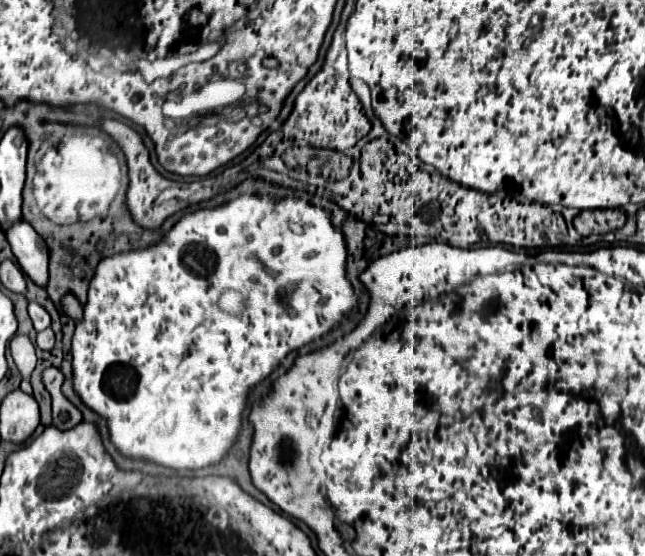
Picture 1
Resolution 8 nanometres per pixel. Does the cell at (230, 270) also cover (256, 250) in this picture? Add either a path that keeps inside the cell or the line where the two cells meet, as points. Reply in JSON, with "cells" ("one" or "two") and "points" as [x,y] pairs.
{"cells":"one","points":[[224,267]]}

